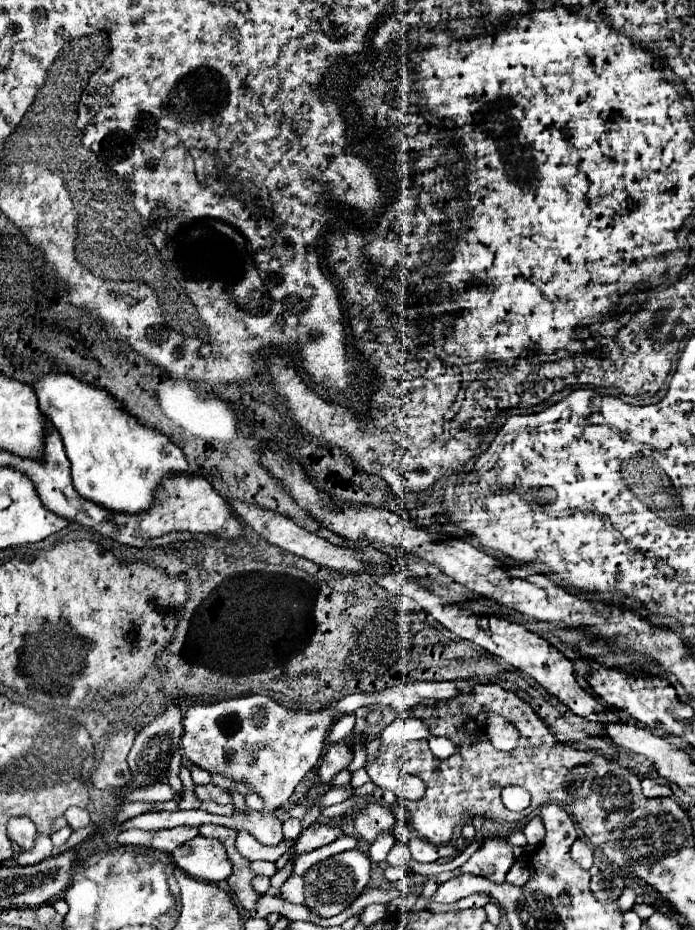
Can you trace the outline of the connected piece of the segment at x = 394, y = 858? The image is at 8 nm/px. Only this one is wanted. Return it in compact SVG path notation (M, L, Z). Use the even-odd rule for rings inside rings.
M396 842L394 848L392 848L390 854L388 854L388 862L390 862L392 866L402 866L402 864L408 860L408 856L404 856L404 852L408 852L408 846L402 844L402 842Z

